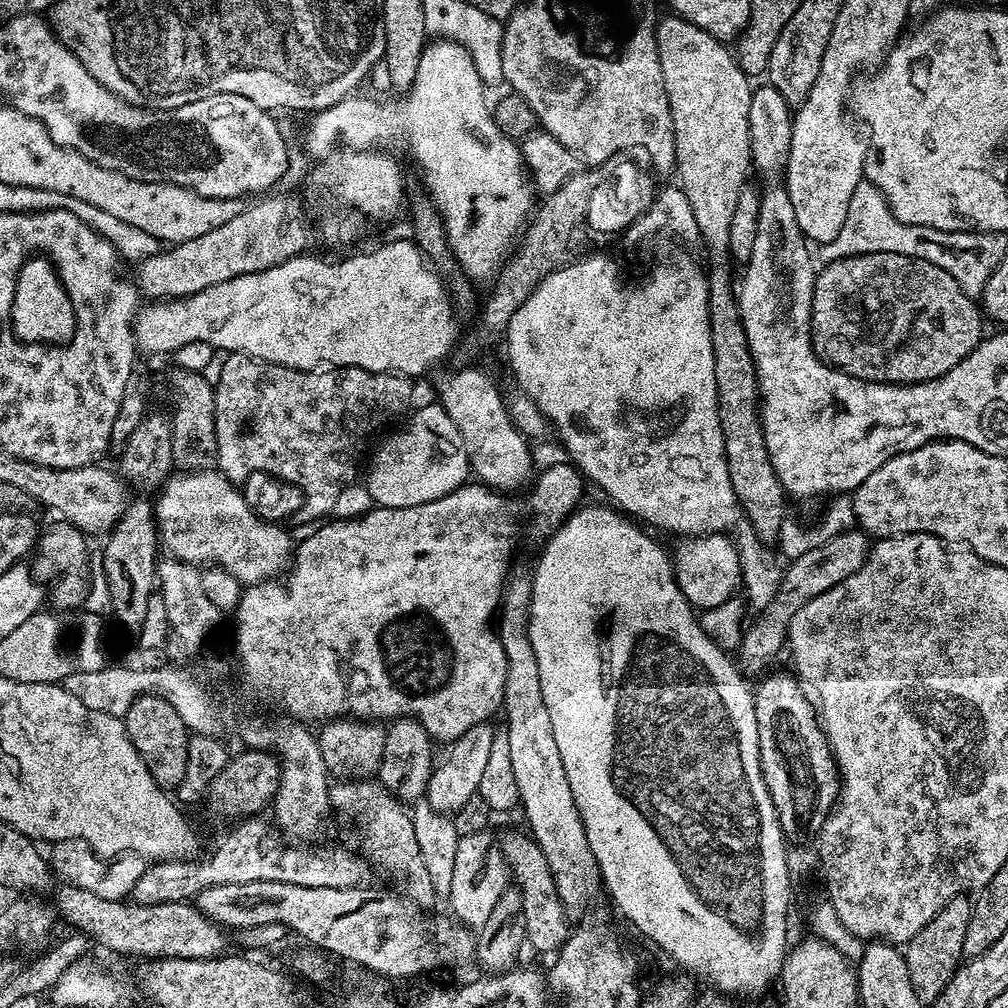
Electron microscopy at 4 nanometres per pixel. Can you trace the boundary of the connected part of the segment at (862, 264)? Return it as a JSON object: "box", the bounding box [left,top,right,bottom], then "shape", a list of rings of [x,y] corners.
{"box":[812,252,982,384],"shape":[[[893,252],[829,260],[816,274],[812,291],[812,348],[825,364],[870,384],[921,384],[942,378],[979,346],[982,312],[942,266]]]}

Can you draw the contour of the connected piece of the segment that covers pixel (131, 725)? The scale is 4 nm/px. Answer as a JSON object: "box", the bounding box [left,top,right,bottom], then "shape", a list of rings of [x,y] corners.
{"box":[122,694,190,790],"shape":[[[149,694],[136,699],[122,719],[134,750],[138,750],[146,770],[150,770],[150,778],[160,788],[176,790],[187,774],[190,755],[190,733],[182,718],[178,718],[178,710],[170,702]]]}

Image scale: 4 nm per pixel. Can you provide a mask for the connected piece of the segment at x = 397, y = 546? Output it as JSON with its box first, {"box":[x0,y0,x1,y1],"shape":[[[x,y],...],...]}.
{"box":[234,482,516,742],"shape":[[[465,482],[465,483],[464,483],[464,484],[463,484],[463,485],[461,485],[461,487],[460,487],[460,488],[456,488],[456,489],[455,489],[455,490],[453,490],[453,491],[452,491],[452,492],[450,492],[450,493],[446,493],[446,495],[445,495],[445,496],[444,496],[444,497],[440,497],[440,498],[438,498],[438,500],[437,500],[437,501],[430,501],[430,502],[426,502],[426,503],[425,503],[425,504],[424,504],[424,505],[416,505],[416,506],[406,506],[406,507],[405,507],[405,508],[386,508],[386,507],[379,507],[379,506],[376,506],[376,507],[373,507],[373,509],[372,509],[372,511],[370,511],[370,512],[368,512],[368,513],[367,513],[367,514],[365,514],[365,516],[361,516],[361,517],[359,517],[359,518],[357,518],[357,519],[354,519],[354,520],[338,520],[338,519],[333,519],[333,520],[332,520],[332,521],[331,521],[331,523],[332,523],[332,524],[324,524],[324,523],[321,523],[321,524],[320,524],[320,525],[319,525],[319,527],[320,527],[320,526],[321,526],[321,528],[320,528],[320,529],[318,529],[318,530],[317,530],[317,532],[312,532],[312,533],[310,533],[310,534],[309,534],[309,536],[308,536],[308,537],[306,537],[306,538],[305,538],[305,540],[304,540],[304,541],[302,541],[302,542],[301,542],[301,544],[299,544],[299,543],[297,543],[297,544],[296,544],[296,545],[295,545],[295,548],[294,548],[294,563],[293,563],[293,564],[292,564],[292,565],[291,565],[291,567],[289,567],[289,568],[288,568],[288,569],[287,569],[287,572],[286,572],[286,575],[285,575],[285,576],[284,576],[284,577],[283,577],[283,580],[284,580],[284,579],[285,579],[285,580],[284,580],[284,584],[279,584],[279,583],[280,583],[280,582],[281,582],[281,581],[280,581],[280,580],[279,580],[279,579],[276,579],[276,578],[273,578],[273,579],[270,579],[270,580],[263,580],[263,582],[261,582],[261,583],[260,583],[260,584],[250,584],[250,585],[247,585],[247,587],[245,587],[245,588],[244,588],[244,589],[243,589],[243,592],[242,592],[242,595],[241,595],[241,598],[240,598],[240,604],[239,604],[239,606],[237,606],[237,608],[236,608],[236,611],[235,611],[235,613],[234,613],[234,619],[236,619],[236,630],[234,630],[234,640],[268,640],[268,642],[270,642],[270,644],[272,644],[272,646],[274,646],[274,648],[284,648],[284,656],[298,656],[298,654],[300,654],[300,704],[298,704],[298,702],[296,702],[296,707],[295,707],[295,709],[294,709],[294,711],[292,711],[292,713],[291,713],[291,715],[292,715],[292,716],[293,716],[293,717],[296,717],[296,718],[297,718],[297,720],[301,720],[301,721],[303,721],[303,722],[312,722],[312,721],[310,721],[310,720],[320,720],[320,721],[319,721],[319,722],[324,722],[324,721],[329,721],[329,720],[335,720],[335,719],[337,719],[337,718],[340,718],[340,717],[344,717],[344,718],[367,718],[367,719],[368,719],[368,720],[369,720],[369,721],[372,721],[372,722],[391,722],[391,721],[393,721],[393,720],[395,720],[395,719],[397,719],[397,718],[399,718],[399,717],[402,717],[402,716],[413,716],[413,718],[414,718],[414,719],[416,719],[416,720],[417,720],[417,722],[419,722],[419,724],[420,724],[420,725],[422,725],[422,727],[424,727],[424,729],[426,729],[426,730],[427,730],[427,731],[428,731],[428,735],[429,735],[429,736],[431,736],[431,737],[432,737],[432,739],[433,739],[433,741],[436,741],[436,742],[440,742],[440,740],[446,740],[446,741],[445,741],[445,742],[453,742],[453,741],[455,741],[455,740],[456,740],[456,739],[457,739],[457,738],[458,738],[458,737],[459,737],[459,736],[460,736],[460,735],[462,735],[462,734],[464,734],[464,732],[466,732],[466,731],[468,731],[468,730],[470,730],[470,728],[471,728],[471,727],[473,727],[473,726],[475,726],[475,724],[483,724],[483,723],[485,723],[485,721],[487,721],[487,720],[488,720],[488,719],[489,719],[489,717],[487,717],[487,716],[488,716],[488,715],[490,715],[490,714],[491,714],[491,712],[492,712],[492,711],[494,711],[494,710],[495,710],[495,708],[496,708],[496,711],[497,711],[497,708],[498,708],[498,706],[500,706],[500,705],[503,705],[503,703],[504,703],[504,687],[505,687],[505,686],[506,686],[506,656],[505,656],[505,654],[504,654],[504,651],[503,651],[503,650],[502,650],[502,646],[501,646],[501,645],[500,645],[500,642],[499,642],[499,639],[498,639],[498,636],[497,636],[497,633],[496,633],[496,632],[495,632],[495,631],[494,631],[494,613],[495,613],[495,612],[496,612],[496,611],[497,611],[497,609],[499,609],[499,607],[500,607],[500,605],[501,605],[501,603],[502,603],[502,597],[503,597],[503,595],[504,595],[504,589],[505,589],[505,584],[506,584],[506,581],[507,581],[507,580],[508,580],[508,579],[509,579],[509,576],[510,576],[510,571],[509,571],[509,572],[508,572],[508,563],[510,563],[510,562],[511,562],[511,560],[512,560],[512,539],[514,539],[514,538],[515,538],[515,536],[516,536],[516,524],[515,524],[515,520],[516,520],[516,512],[515,512],[515,510],[514,510],[514,509],[512,509],[512,508],[511,508],[511,506],[510,506],[510,505],[508,505],[508,504],[507,504],[507,502],[506,502],[506,501],[504,501],[504,500],[507,500],[507,499],[505,499],[505,497],[504,497],[504,496],[503,496],[503,495],[501,495],[501,493],[499,493],[499,492],[497,492],[497,491],[495,491],[495,490],[493,490],[493,489],[491,489],[491,488],[489,488],[489,487],[487,487],[487,486],[485,486],[485,485],[483,485],[483,484],[481,484],[481,483],[479,483],[479,482]]]}

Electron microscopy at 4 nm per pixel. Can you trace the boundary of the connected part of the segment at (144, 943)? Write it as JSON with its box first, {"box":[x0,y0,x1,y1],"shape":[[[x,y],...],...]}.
{"box":[54,886,225,959],"shape":[[[60,886],[54,908],[80,932],[97,940],[104,948],[128,956],[142,958],[168,957],[182,959],[214,959],[225,955],[225,929],[200,913],[195,903],[166,902],[160,905],[140,905],[127,899],[98,898],[90,890]]]}

